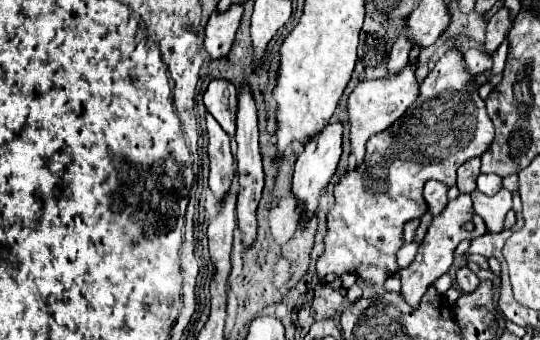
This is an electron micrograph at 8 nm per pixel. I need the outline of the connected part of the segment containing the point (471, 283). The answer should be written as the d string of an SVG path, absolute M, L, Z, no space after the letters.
M467 266L457 270L457 286L461 288L461 292L465 292L465 294L473 292L477 288L477 284L479 284L479 278Z

